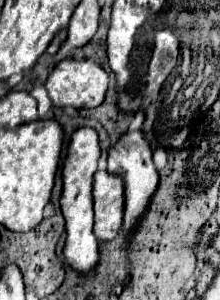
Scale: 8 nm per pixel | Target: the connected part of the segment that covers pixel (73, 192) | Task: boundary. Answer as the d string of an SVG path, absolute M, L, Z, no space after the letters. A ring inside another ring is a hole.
M80 127L70 135L68 155L64 159L62 169L62 197L60 197L60 209L66 219L66 247L64 257L72 267L80 267L80 271L92 271L92 263L98 259L98 241L92 233L92 185L94 185L94 173L98 169L100 161L100 145L98 145L98 133L92 127Z

